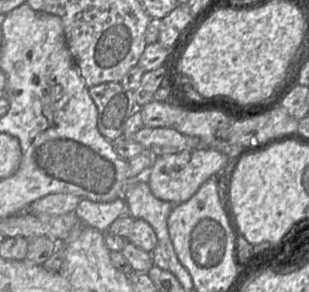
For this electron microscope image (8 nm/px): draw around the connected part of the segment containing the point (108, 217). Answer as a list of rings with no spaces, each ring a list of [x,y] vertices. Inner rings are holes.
[[[123,198],[111,202],[95,202],[81,199],[74,213],[86,224],[101,232],[108,231],[110,225],[118,218],[131,216],[128,204]]]

